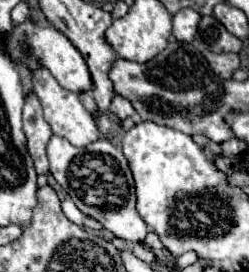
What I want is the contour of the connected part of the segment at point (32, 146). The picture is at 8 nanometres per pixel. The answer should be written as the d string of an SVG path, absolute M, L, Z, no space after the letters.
M35 91L25 95L23 107L23 131L27 137L27 151L35 163L37 173L49 173L49 163L45 155L45 145L53 135L47 121L43 119L43 107L35 95Z

